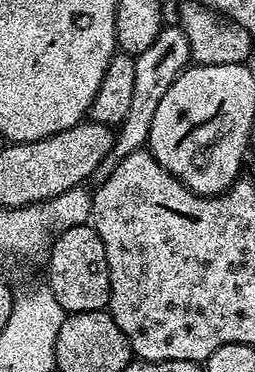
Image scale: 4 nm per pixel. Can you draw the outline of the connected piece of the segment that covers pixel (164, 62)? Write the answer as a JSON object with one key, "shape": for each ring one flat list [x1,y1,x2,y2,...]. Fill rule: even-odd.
{"shape":[[176,25,165,26,153,44,145,52,134,57,136,69,135,82,133,83,132,104,128,115,116,131,113,148,109,155,101,160,100,164,91,173,92,181,99,185,109,180,117,164,129,156,130,152,142,149,148,140,149,130,152,127,153,115,161,99,168,92,177,75,181,74,190,63,190,48,183,29]]}

